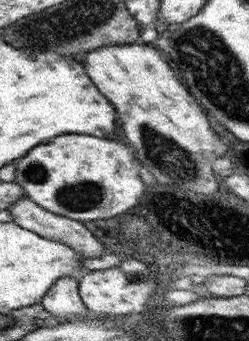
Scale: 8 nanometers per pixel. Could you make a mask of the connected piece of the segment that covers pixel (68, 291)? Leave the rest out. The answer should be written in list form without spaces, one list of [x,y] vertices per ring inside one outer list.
[[[79,276],[63,277],[51,286],[49,293],[42,299],[44,311],[58,317],[96,317],[82,302],[78,292]]]

